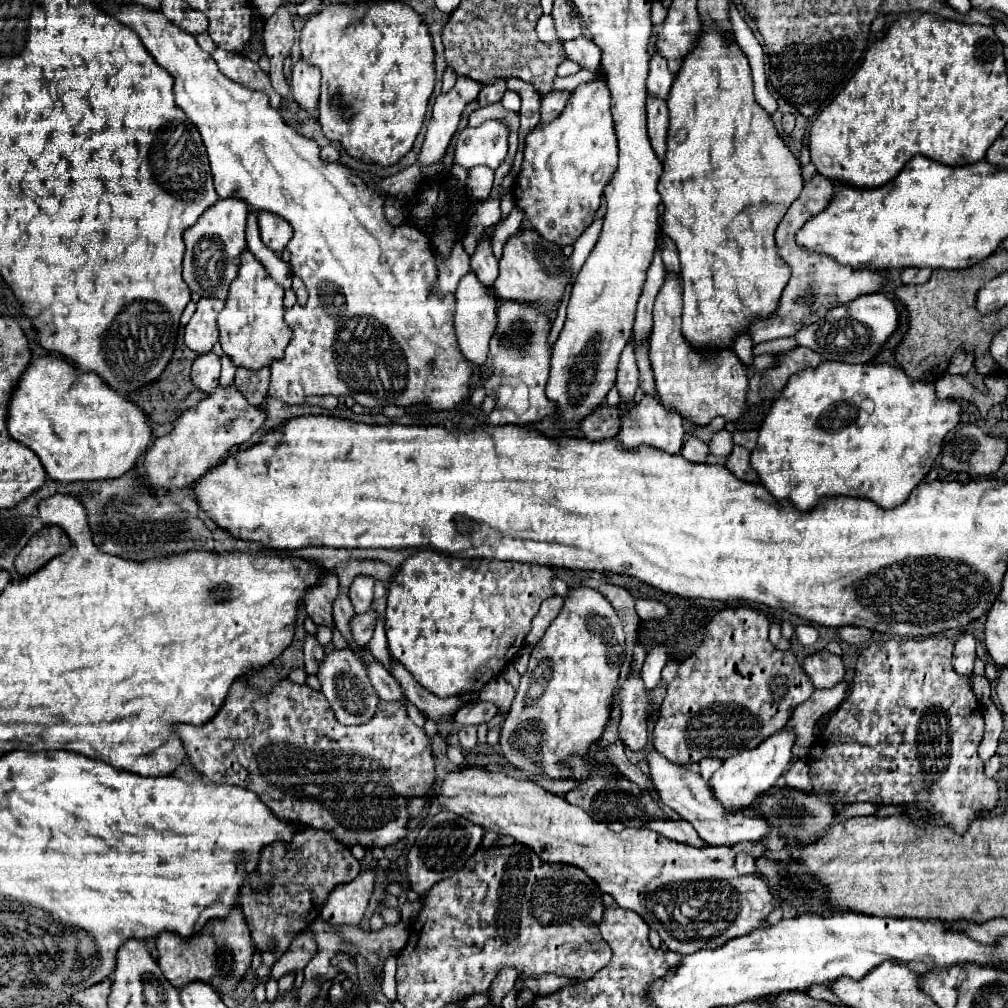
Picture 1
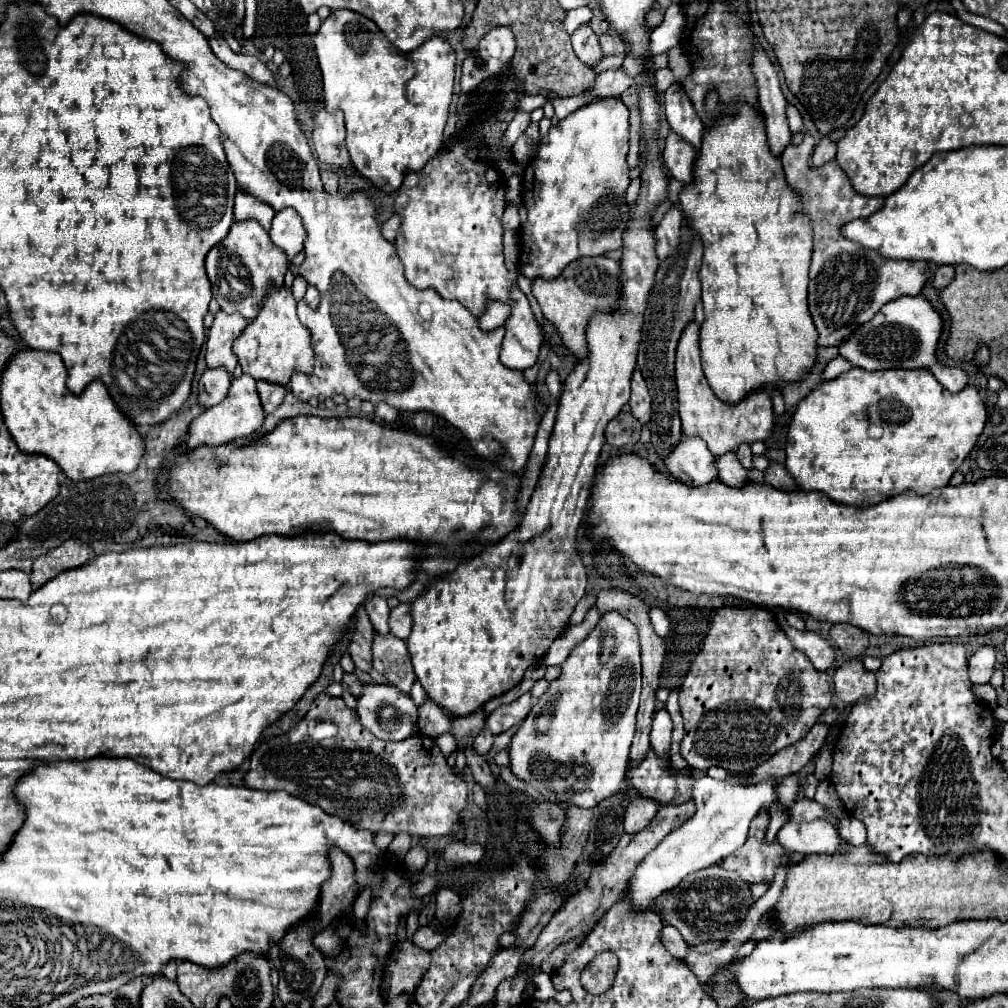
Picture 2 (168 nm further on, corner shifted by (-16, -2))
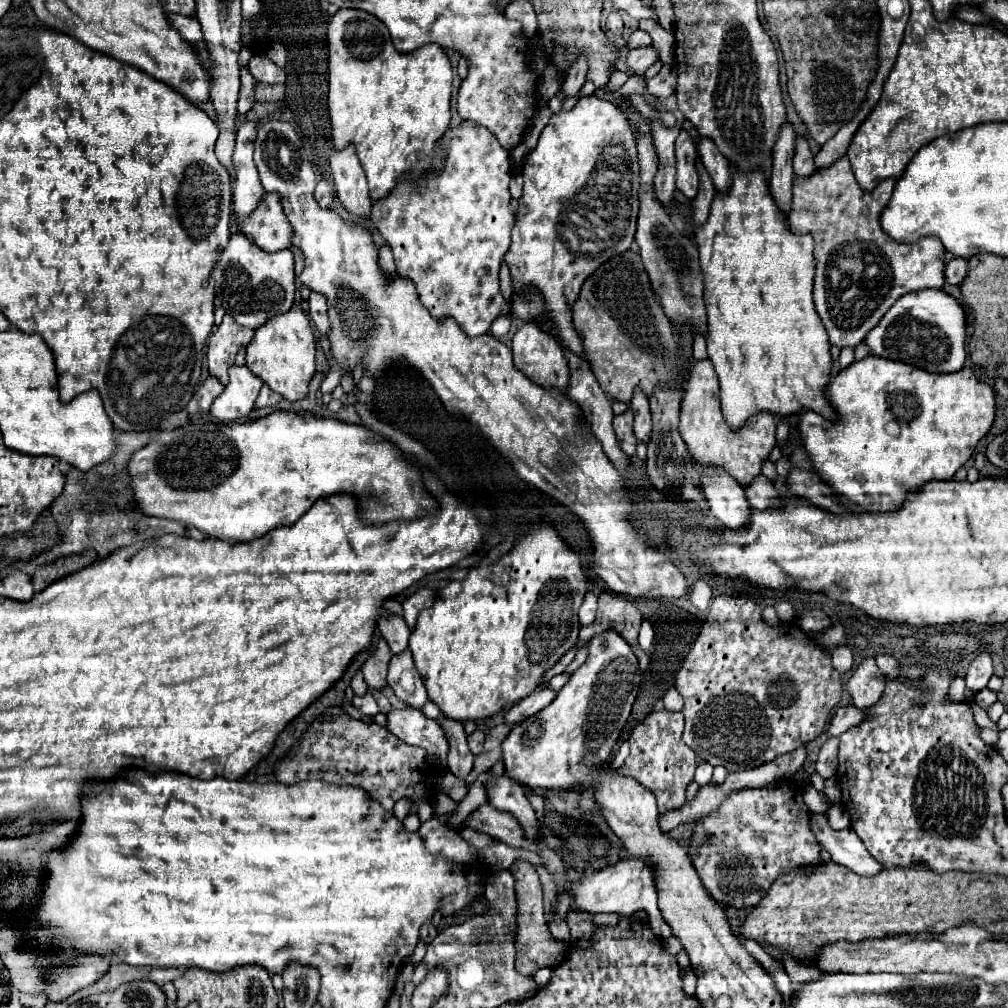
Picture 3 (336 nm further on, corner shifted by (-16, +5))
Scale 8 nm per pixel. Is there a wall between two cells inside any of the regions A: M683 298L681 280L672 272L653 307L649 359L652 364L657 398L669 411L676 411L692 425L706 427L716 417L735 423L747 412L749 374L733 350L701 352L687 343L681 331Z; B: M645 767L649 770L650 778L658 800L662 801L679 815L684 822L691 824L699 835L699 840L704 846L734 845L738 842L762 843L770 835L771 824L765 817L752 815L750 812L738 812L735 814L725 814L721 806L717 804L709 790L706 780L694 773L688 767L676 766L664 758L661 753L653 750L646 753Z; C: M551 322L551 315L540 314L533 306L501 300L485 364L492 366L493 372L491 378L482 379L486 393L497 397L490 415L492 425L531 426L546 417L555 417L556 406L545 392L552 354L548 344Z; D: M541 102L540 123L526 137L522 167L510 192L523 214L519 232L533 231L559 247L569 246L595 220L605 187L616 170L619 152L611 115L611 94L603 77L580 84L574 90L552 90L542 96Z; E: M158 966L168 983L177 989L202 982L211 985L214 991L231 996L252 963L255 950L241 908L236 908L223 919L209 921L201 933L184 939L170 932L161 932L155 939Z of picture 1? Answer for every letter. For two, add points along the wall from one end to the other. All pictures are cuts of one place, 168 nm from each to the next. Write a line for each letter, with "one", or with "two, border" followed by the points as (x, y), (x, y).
A: one
B: one
C: one
D: two, border (573, 90), (563, 110), (548, 122), (540, 122)
E: one

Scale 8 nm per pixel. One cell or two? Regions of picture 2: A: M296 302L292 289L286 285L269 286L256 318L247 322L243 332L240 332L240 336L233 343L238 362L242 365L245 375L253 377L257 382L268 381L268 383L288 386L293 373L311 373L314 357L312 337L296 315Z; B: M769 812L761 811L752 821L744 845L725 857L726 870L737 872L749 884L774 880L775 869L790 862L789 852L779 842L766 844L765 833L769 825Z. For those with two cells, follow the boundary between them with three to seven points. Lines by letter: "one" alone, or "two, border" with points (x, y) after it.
A: one
B: one

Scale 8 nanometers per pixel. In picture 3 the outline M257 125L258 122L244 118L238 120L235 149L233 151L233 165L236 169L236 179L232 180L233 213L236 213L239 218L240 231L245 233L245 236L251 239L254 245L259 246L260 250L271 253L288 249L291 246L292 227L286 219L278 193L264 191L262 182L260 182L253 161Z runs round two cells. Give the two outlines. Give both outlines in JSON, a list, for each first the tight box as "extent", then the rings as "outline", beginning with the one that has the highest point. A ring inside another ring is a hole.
[{"extent":[232,120,264,221],"outline":[[[238,120],[235,149],[233,151],[233,165],[235,166],[236,179],[232,180],[233,213],[239,221],[255,213],[264,188],[253,161],[254,143],[257,138],[258,122]]]},{"extent":[239,192,292,252],"outline":[[[264,192],[255,213],[239,223],[240,231],[266,252],[278,252],[291,246],[292,227],[286,219],[278,193]]]}]

